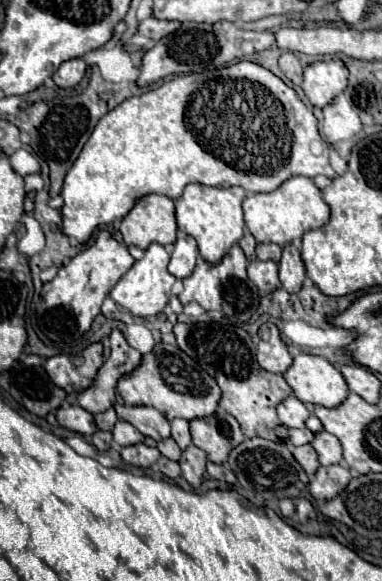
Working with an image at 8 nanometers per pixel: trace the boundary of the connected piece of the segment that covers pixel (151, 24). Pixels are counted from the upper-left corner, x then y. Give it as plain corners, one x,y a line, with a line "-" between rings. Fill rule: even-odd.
149,17
149,19
145,19
145,21
139,23
137,33
143,35
143,37
149,37
149,39
159,41
161,37
171,35
175,29
179,29
179,23
177,21
159,21
155,17

